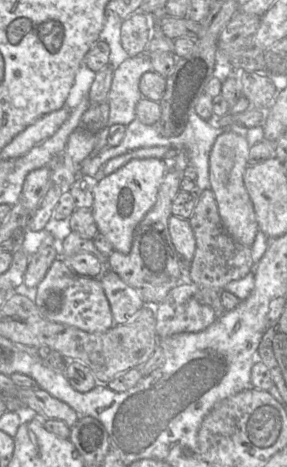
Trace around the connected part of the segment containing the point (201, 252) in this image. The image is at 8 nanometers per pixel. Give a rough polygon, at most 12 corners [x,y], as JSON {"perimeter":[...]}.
{"perimeter":[[215,195],[188,219],[196,249],[187,280],[216,290],[247,276],[251,248],[225,230]]}

